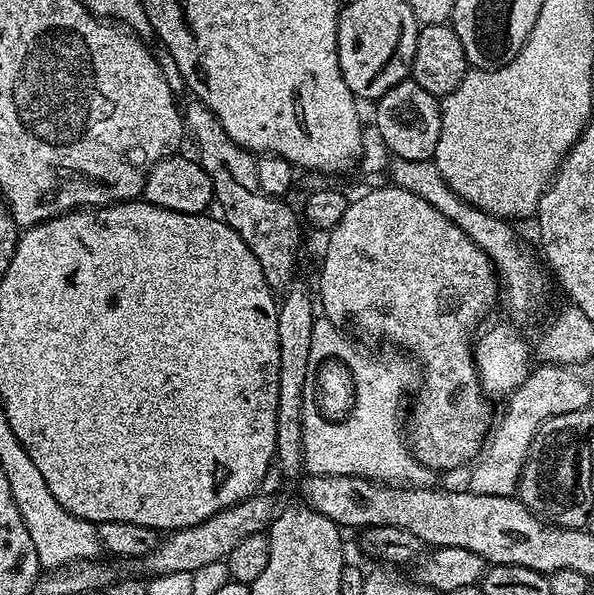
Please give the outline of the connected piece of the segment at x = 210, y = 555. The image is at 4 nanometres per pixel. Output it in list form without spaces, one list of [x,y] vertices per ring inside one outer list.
[[[257,495],[247,497],[245,501],[239,501],[237,505],[226,507],[210,519],[198,523],[194,527],[185,529],[174,529],[167,534],[168,537],[161,540],[150,551],[150,555],[141,557],[139,561],[131,562],[130,568],[134,572],[148,573],[147,575],[157,575],[170,572],[190,572],[192,574],[198,571],[198,567],[207,567],[209,563],[227,562],[230,551],[242,543],[242,539],[255,533],[264,533],[272,523],[272,518],[278,512],[278,504],[272,497],[263,497]]]

